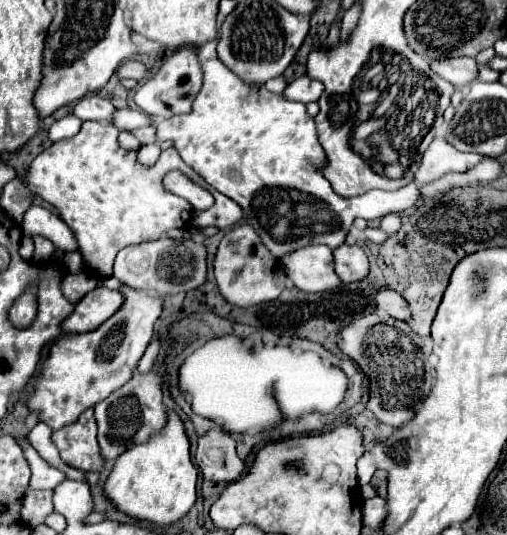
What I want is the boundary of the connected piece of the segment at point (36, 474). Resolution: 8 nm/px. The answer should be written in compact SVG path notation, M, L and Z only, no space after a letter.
M21 439L19 445L23 447L25 451L25 459L29 461L29 467L31 467L31 483L29 483L29 489L55 489L61 481L65 481L65 473L51 467L29 443L27 439Z

